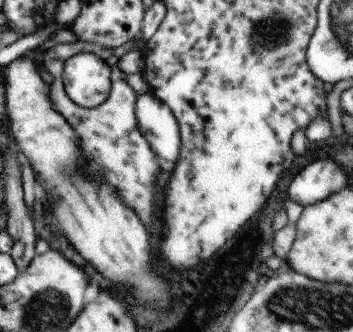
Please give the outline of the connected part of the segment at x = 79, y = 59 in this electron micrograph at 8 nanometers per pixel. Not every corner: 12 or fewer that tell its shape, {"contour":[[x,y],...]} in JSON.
{"contour":[[91,53],[63,67],[65,92],[91,109],[111,90],[111,68]]}

